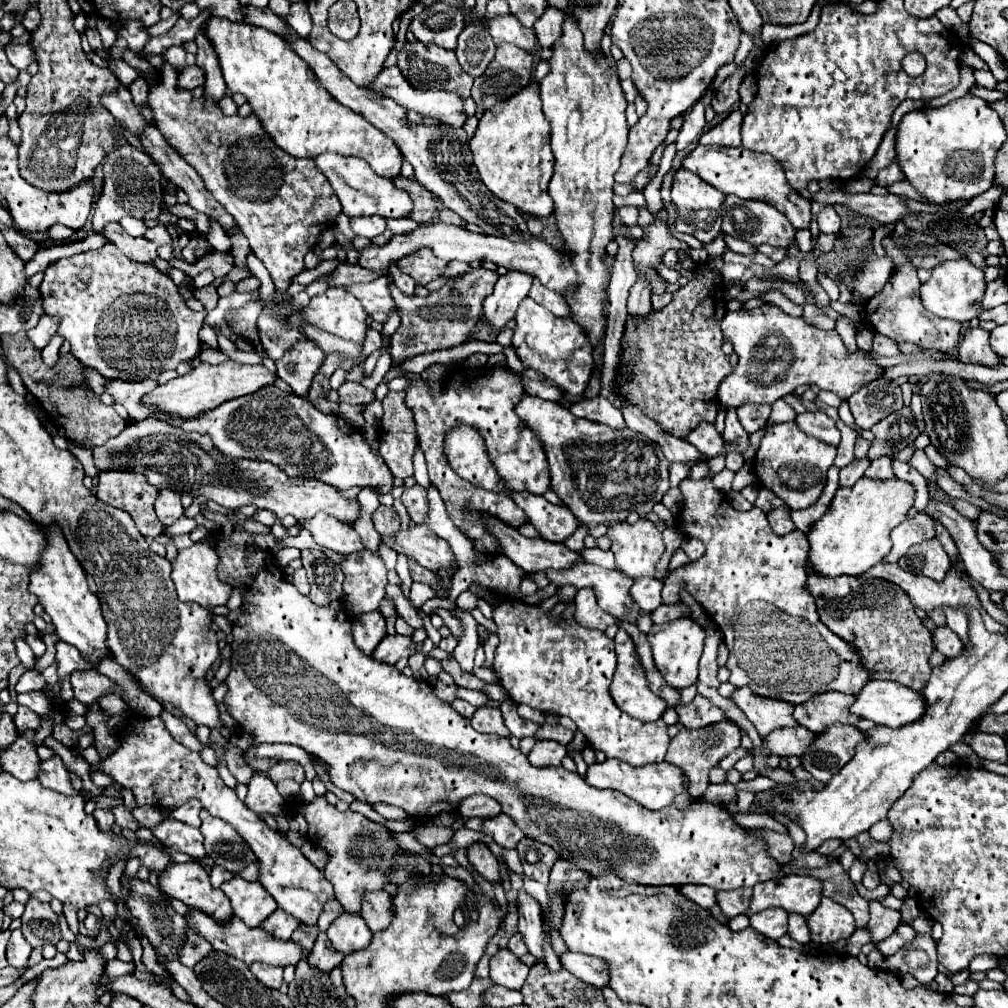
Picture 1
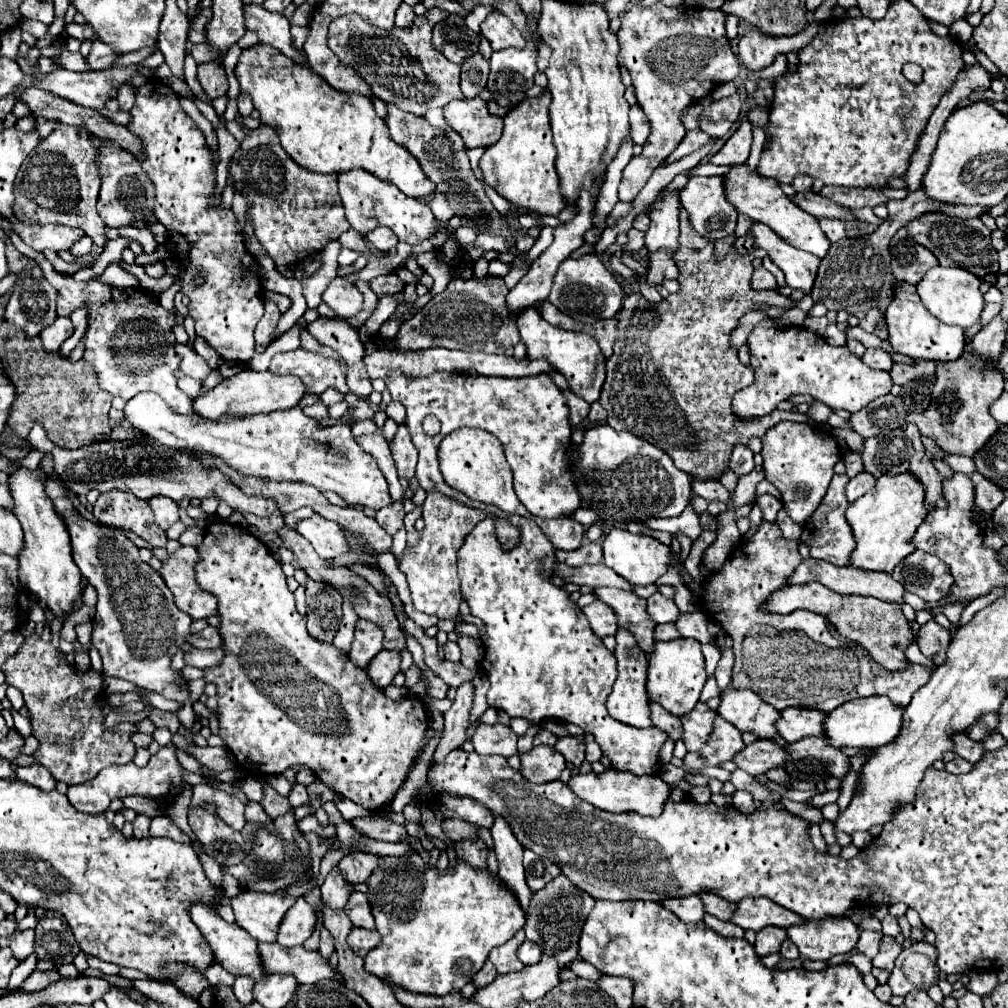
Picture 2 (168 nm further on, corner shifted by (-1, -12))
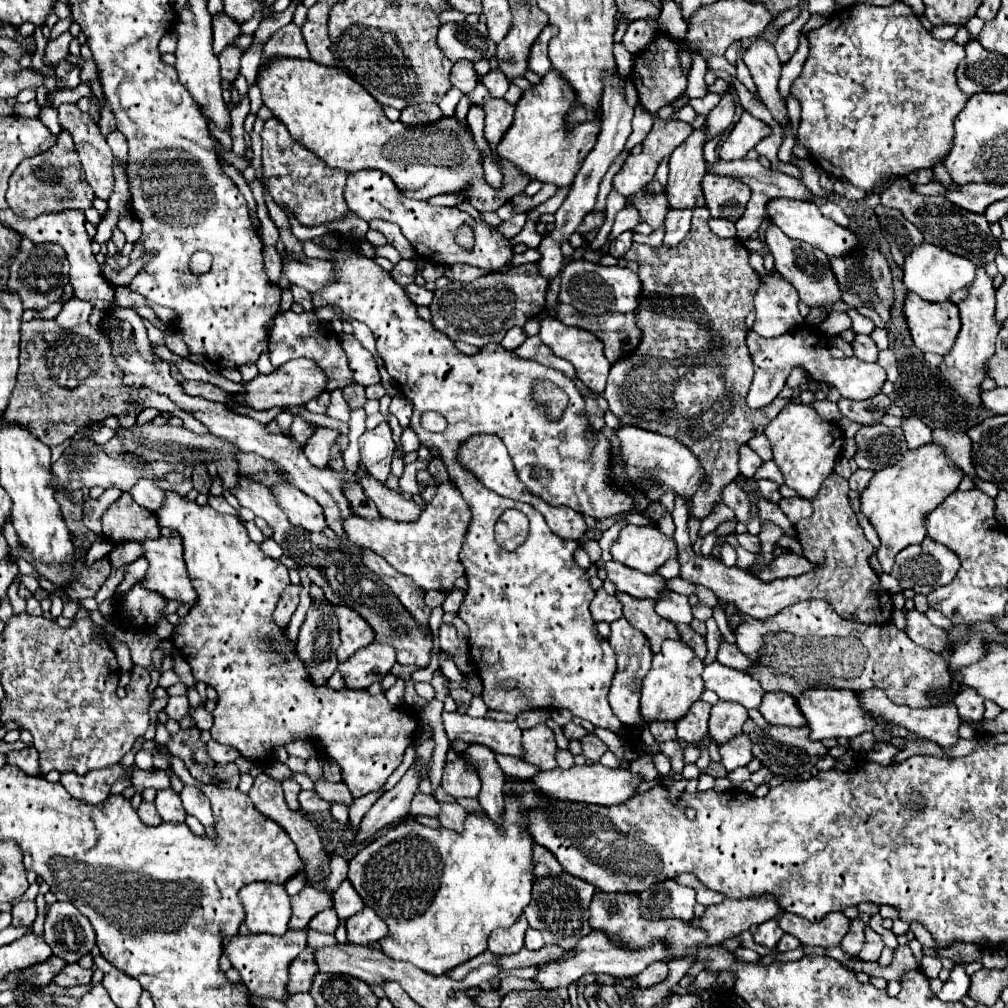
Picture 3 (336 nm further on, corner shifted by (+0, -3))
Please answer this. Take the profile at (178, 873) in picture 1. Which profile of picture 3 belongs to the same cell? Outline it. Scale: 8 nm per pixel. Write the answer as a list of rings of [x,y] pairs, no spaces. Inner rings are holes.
[[[287,931],[283,937],[277,935],[233,935],[223,941],[223,953],[229,957],[231,965],[239,971],[241,981],[247,985],[251,995],[257,997],[271,997],[271,999],[287,999],[285,991],[285,979],[287,979],[287,967],[289,963],[305,949],[307,935],[305,931]]]

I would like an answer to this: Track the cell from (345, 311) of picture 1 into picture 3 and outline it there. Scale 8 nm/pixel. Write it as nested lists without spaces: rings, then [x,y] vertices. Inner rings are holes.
[[[343,333],[341,335],[341,347],[349,357],[349,367],[353,371],[353,379],[359,385],[369,387],[369,385],[375,385],[375,383],[381,381],[375,359],[371,357],[371,353],[367,349],[361,347],[361,343],[355,337]]]

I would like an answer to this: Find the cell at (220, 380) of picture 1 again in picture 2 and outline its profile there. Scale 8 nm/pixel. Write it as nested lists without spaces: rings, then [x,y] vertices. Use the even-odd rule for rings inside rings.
[[[242,370],[240,374],[220,382],[214,390],[206,392],[204,396],[198,396],[194,400],[194,408],[200,416],[208,420],[220,420],[222,416],[254,416],[262,412],[294,408],[300,404],[304,394],[306,386],[302,384],[302,380],[298,380],[298,376],[274,376],[272,372]]]

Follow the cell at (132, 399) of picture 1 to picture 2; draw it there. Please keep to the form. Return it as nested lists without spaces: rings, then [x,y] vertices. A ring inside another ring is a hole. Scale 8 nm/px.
[[[348,392],[344,395],[348,402],[350,418],[346,422],[336,422],[330,428],[320,428],[314,418],[302,414],[302,410],[290,408],[286,412],[270,412],[246,418],[226,418],[226,420],[206,420],[198,416],[180,416],[174,414],[160,396],[156,394],[138,394],[134,396],[124,412],[126,420],[140,428],[148,438],[170,446],[170,448],[200,448],[242,474],[272,478],[272,480],[290,480],[306,482],[316,486],[320,492],[336,492],[346,500],[348,506],[362,504],[372,510],[388,506],[390,492],[388,484],[376,464],[376,458],[366,454],[350,432],[350,426],[358,420],[374,418],[374,410],[364,398],[358,398]]]

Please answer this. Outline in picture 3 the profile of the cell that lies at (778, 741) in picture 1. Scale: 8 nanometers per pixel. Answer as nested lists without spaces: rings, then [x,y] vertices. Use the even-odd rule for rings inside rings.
[[[739,735],[737,739],[731,739],[729,743],[719,747],[719,755],[721,755],[721,763],[725,765],[727,771],[733,771],[737,767],[745,767],[751,759],[753,759],[753,741],[747,735]]]

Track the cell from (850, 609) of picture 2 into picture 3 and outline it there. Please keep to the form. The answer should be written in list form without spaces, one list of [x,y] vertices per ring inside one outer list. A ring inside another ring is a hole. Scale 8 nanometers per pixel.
[[[837,473],[829,475],[829,479],[825,479],[825,483],[821,485],[821,491],[817,493],[817,499],[811,501],[813,515],[801,519],[801,523],[795,525],[803,553],[811,563],[817,565],[817,571],[789,579],[775,579],[769,583],[763,583],[759,577],[749,575],[739,567],[725,567],[721,561],[695,555],[687,531],[689,511],[685,499],[675,499],[675,509],[671,515],[675,521],[673,537],[677,539],[677,547],[679,547],[681,577],[689,583],[709,587],[723,603],[735,603],[739,611],[755,619],[773,617],[781,609],[803,599],[823,599],[837,611],[839,617],[847,621],[859,621],[863,625],[891,623],[895,611],[891,593],[879,585],[879,577],[873,575],[873,569],[867,563],[867,557],[875,553],[875,547],[865,539],[863,529],[855,517],[855,511],[849,505],[847,491],[849,485],[841,475]]]

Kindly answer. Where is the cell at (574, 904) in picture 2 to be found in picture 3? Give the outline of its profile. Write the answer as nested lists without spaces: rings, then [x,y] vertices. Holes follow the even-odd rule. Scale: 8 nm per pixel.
[[[569,873],[559,877],[537,877],[533,881],[533,899],[525,907],[525,917],[529,927],[541,931],[545,945],[557,945],[563,949],[571,949],[589,933],[589,903],[595,893],[595,887],[577,879]]]

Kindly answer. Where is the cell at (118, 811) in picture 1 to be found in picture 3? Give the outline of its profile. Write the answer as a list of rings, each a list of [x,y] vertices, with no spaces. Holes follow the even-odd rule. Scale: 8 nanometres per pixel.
[[[141,803],[137,815],[139,815],[139,819],[141,819],[145,825],[159,825],[159,823],[161,823],[161,819],[159,819],[153,803]]]

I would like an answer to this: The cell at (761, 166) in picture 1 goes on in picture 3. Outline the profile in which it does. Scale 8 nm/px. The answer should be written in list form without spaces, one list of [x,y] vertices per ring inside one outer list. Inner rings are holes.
[[[779,197],[779,199],[767,201],[765,209],[767,209],[767,219],[773,221],[787,237],[805,241],[805,243],[821,249],[827,255],[841,257],[841,255],[849,253],[851,249],[855,249],[859,245],[859,239],[857,239],[857,235],[851,229],[843,229],[837,223],[833,223],[831,219],[825,219],[819,213],[819,209],[817,209],[817,205],[813,201],[795,201],[795,199]]]

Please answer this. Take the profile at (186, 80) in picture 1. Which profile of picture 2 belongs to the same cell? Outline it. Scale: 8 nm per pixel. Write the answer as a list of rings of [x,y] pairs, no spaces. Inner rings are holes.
[[[214,62],[198,64],[198,82],[210,100],[218,96],[226,96],[228,92],[228,78],[222,64],[214,64]]]

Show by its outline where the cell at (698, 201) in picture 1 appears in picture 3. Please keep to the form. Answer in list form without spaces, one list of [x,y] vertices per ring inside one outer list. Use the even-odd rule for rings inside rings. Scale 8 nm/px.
[[[705,173],[701,189],[705,207],[711,211],[711,217],[729,219],[733,223],[743,215],[751,195],[751,189],[741,179],[717,173]]]

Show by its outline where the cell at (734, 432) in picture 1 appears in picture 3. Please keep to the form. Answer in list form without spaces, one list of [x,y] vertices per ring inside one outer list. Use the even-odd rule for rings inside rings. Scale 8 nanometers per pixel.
[[[741,445],[741,447],[739,447],[739,471],[741,471],[741,475],[751,477],[761,463],[763,463],[763,461],[761,461],[747,445]]]

